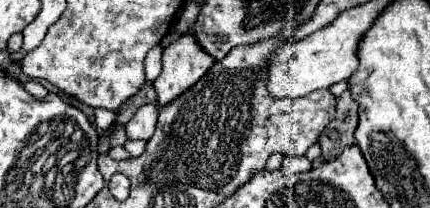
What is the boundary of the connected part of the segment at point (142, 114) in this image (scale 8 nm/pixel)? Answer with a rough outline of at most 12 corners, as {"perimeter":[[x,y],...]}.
{"perimeter":[[139,107],[125,125],[127,139],[143,139],[155,131],[159,109]]}

